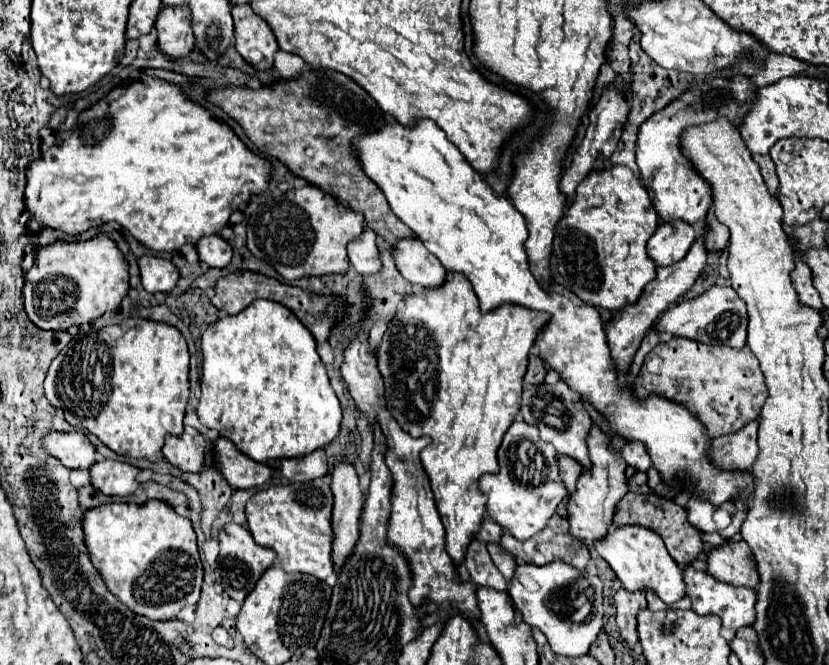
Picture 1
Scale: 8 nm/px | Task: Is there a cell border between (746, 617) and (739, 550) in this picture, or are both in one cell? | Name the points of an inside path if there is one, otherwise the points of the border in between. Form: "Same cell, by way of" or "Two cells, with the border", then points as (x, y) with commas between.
Two cells, with the border (706, 572), (715, 577), (715, 579), (734, 586), (756, 588)

